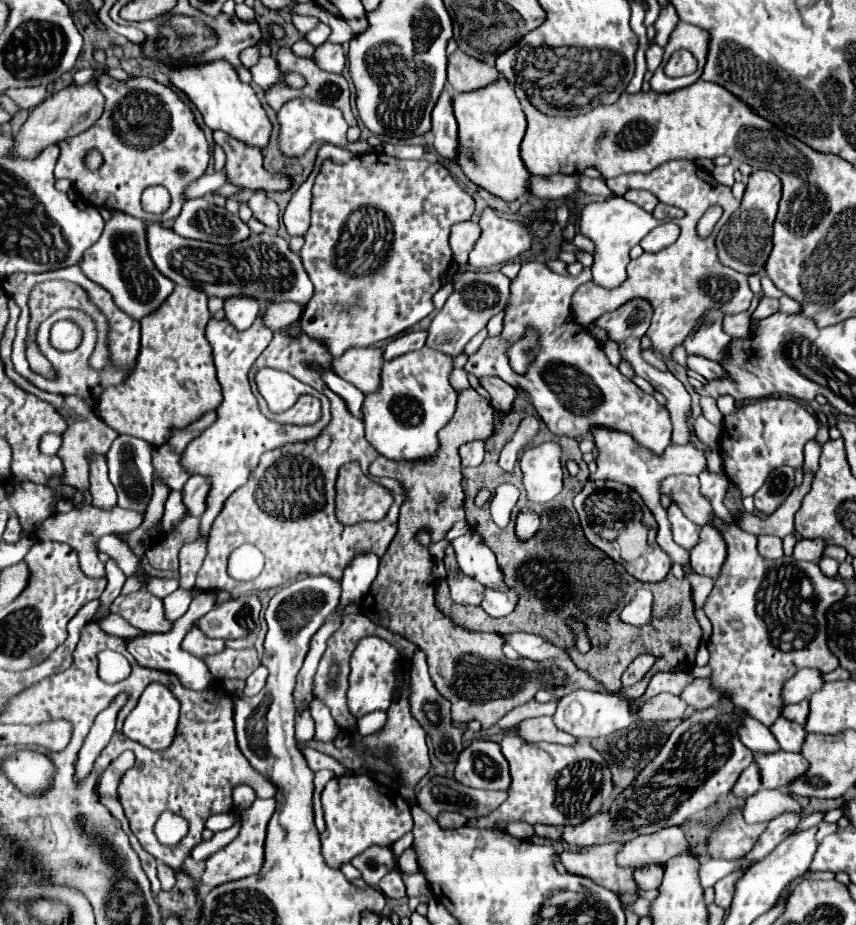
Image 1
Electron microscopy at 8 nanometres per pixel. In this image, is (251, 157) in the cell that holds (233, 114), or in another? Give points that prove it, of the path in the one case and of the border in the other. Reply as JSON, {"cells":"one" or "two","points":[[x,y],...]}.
{"cells":"two","points":[[214,131],[224,131],[226,134],[236,138],[236,140],[240,140],[241,143],[258,147],[262,150]]}

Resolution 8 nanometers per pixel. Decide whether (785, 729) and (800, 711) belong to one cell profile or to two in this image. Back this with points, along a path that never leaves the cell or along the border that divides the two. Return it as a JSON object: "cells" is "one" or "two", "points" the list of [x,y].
{"cells":"two","points":[[782,715],[784,716],[784,718],[788,718],[788,720],[793,720],[794,722],[797,722],[798,724],[804,726]]}

